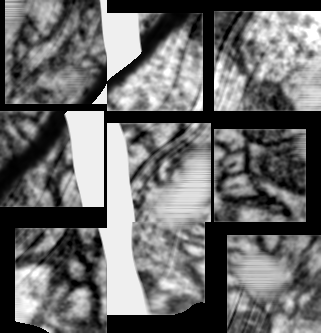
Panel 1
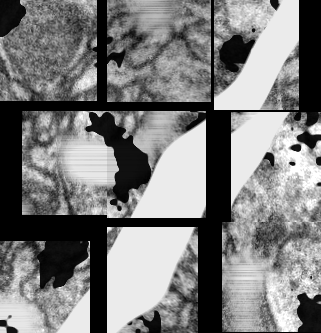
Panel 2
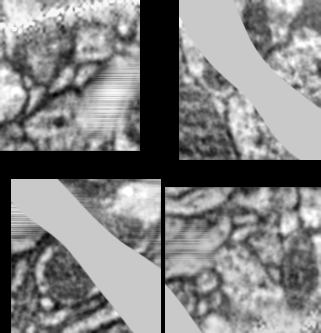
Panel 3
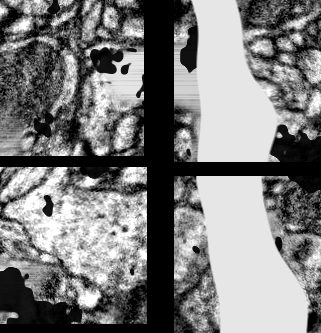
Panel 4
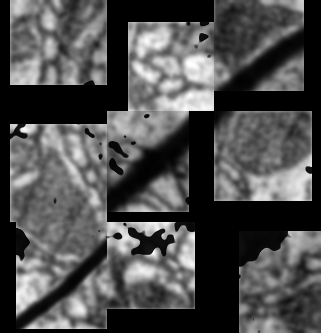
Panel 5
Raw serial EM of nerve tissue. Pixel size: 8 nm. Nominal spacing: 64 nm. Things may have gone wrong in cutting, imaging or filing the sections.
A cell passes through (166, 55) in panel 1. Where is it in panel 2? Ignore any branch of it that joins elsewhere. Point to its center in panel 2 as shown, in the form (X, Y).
(273, 180)

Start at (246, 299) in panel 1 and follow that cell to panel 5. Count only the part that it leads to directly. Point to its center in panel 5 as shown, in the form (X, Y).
(153, 296)

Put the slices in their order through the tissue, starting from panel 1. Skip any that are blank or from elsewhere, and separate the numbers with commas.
1, 5, 4, 2, 3

